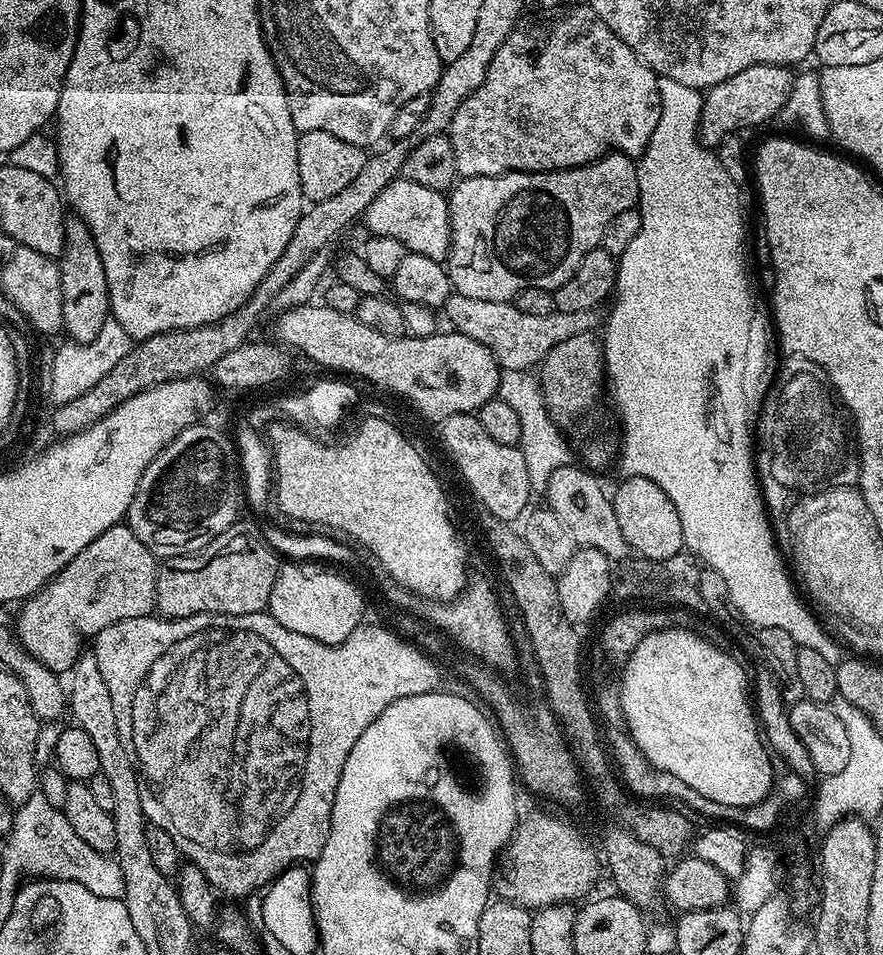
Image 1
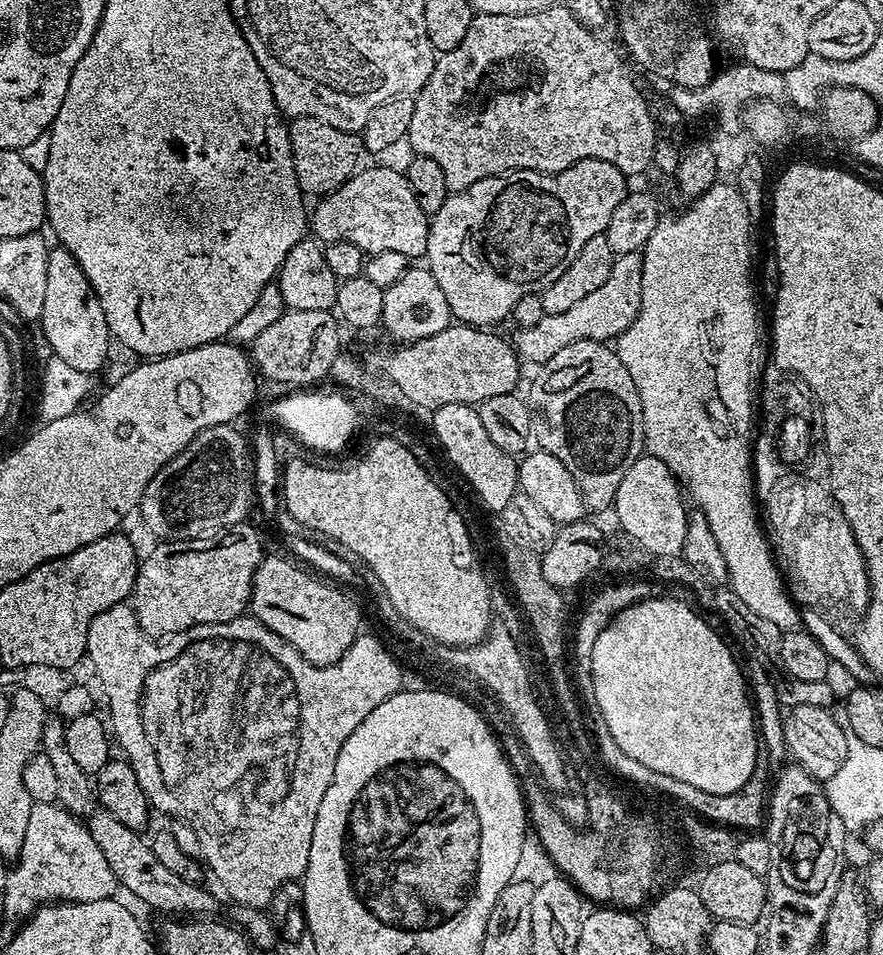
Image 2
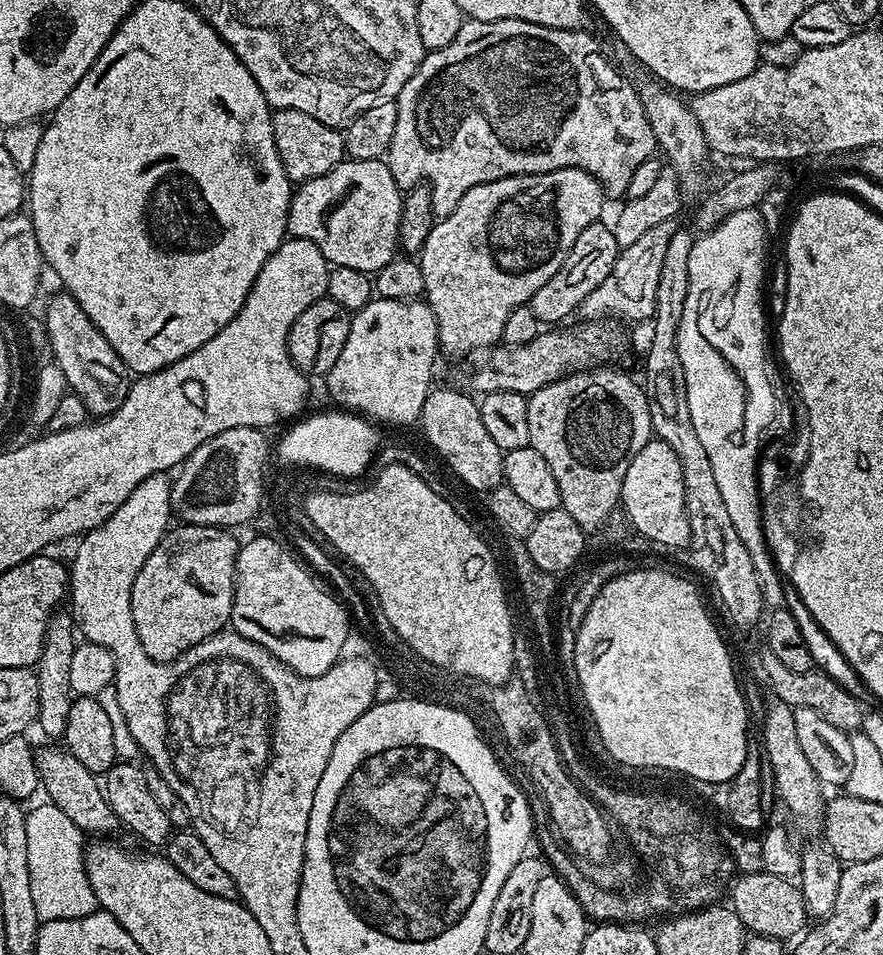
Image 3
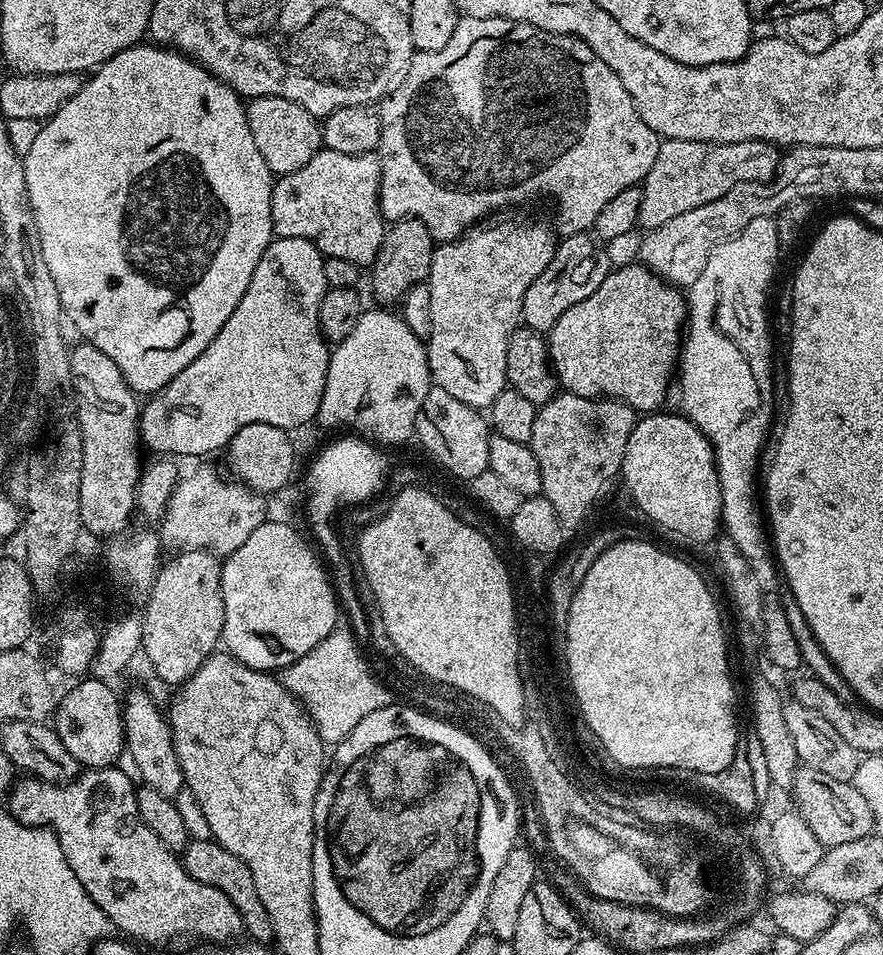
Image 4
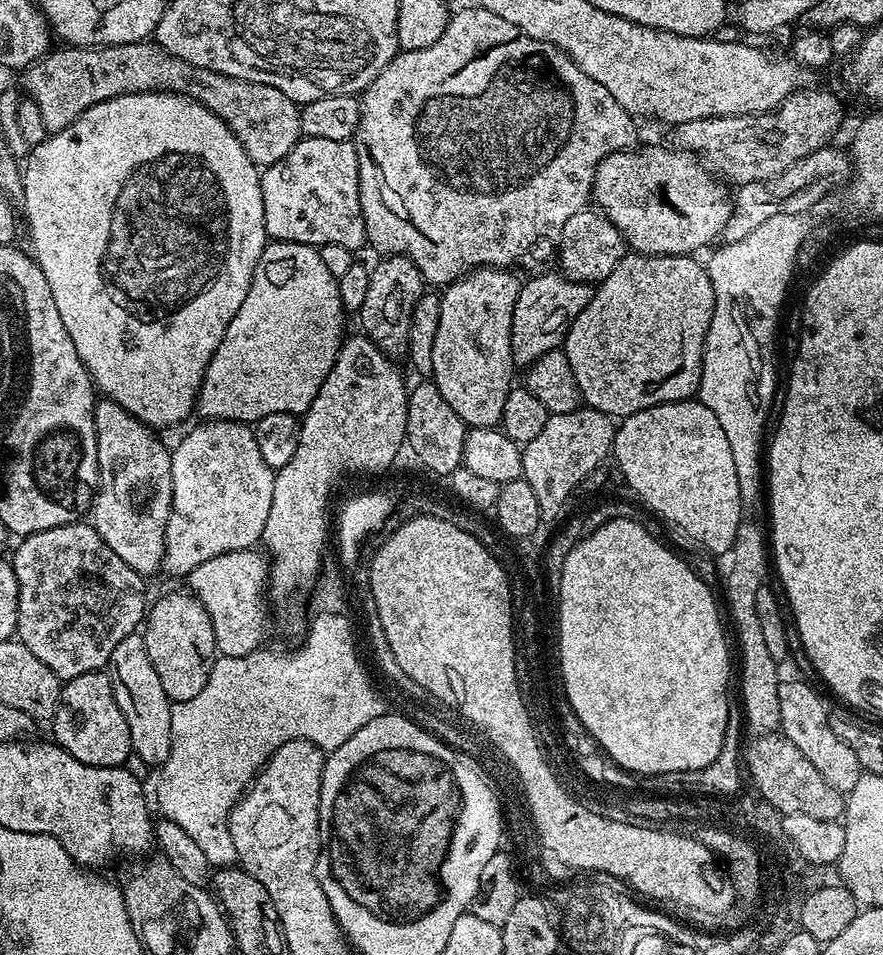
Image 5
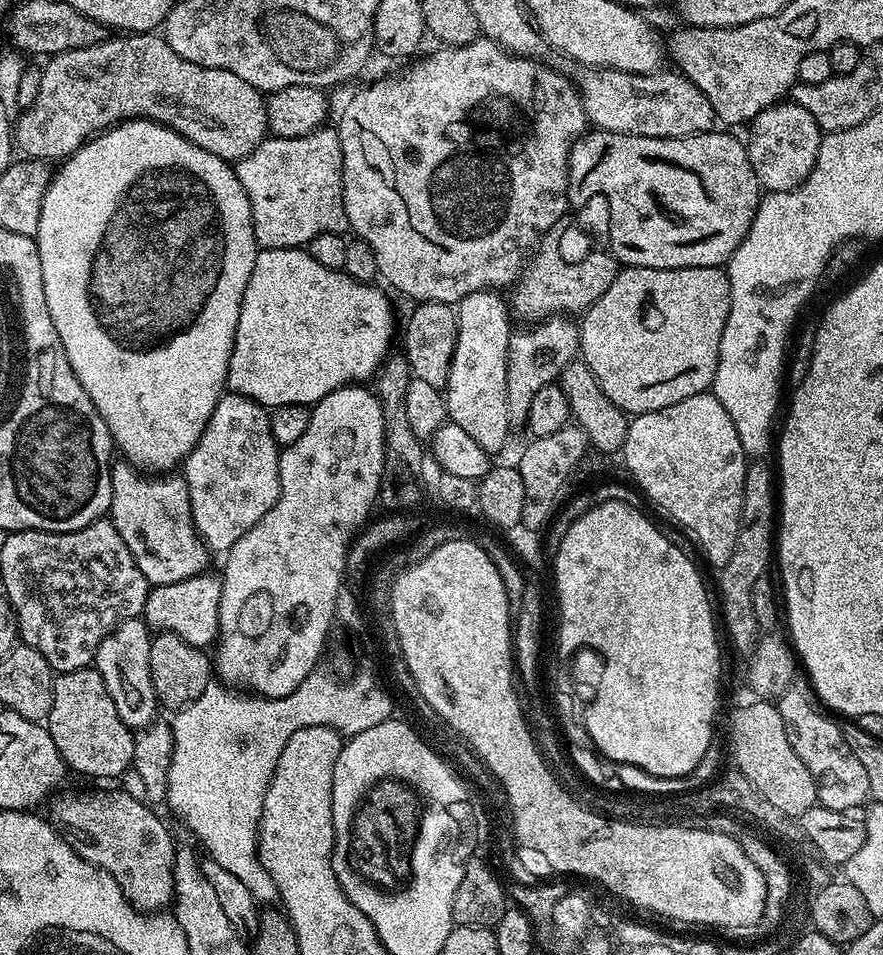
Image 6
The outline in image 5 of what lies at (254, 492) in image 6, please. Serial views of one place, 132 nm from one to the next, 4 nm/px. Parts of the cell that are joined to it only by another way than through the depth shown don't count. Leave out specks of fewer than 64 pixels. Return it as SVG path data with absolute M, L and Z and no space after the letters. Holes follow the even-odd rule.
M208 420L200 422L197 428L192 428L180 441L176 448L171 449L172 454L172 509L170 518L166 522L164 531L164 563L163 571L172 576L187 577L194 566L202 566L202 562L210 562L210 558L218 558L218 554L230 554L243 548L255 549L261 543L266 526L266 518L270 518L270 502L274 502L274 478L276 472L270 466L266 466L266 458L262 458L262 450L258 450L258 438L255 431L247 423L238 420Z

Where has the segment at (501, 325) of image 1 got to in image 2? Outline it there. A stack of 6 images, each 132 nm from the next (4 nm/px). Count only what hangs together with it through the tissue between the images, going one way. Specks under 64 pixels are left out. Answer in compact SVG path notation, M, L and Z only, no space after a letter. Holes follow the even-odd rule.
M631 252L616 257L614 266L610 270L610 278L598 286L591 294L586 294L570 310L563 314L550 314L542 318L542 322L529 328L521 328L515 334L514 347L521 361L528 360L533 366L546 363L562 346L570 346L570 342L579 340L615 341L638 318L638 310L642 306L642 262L640 252Z

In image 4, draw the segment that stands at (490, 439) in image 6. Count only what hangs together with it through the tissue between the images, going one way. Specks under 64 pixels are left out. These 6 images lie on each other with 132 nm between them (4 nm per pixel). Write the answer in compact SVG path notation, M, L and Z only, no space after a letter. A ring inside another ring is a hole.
M500 210L481 219L478 226L465 231L455 240L437 243L432 249L430 274L426 281L430 290L430 322L432 333L426 337L429 369L435 387L454 394L458 402L477 410L491 409L494 398L508 384L506 374L506 346L521 323L522 298L530 290L530 282L542 274L556 253L557 233L551 223L515 216L515 211Z

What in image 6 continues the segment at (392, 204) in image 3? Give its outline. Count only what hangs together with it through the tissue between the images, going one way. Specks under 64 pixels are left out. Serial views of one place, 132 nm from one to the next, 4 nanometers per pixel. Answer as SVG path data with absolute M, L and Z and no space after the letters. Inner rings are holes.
M335 127L315 128L305 136L294 138L265 138L254 151L246 154L246 158L235 161L234 167L238 182L242 182L242 190L246 190L246 198L250 198L254 238L261 249L304 248L318 234L343 233L348 228L342 182L342 146Z

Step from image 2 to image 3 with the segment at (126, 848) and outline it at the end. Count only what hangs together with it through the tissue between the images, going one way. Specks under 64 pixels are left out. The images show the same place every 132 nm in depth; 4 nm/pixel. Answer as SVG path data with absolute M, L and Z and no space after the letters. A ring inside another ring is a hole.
M48 747L52 748L35 749L38 774L43 791L48 791L47 799L56 804L84 834L89 832L112 834L112 831L118 828L118 821L108 804L108 797L104 794L97 773L86 770L86 766L82 766L82 762L78 762L78 758L74 758L63 747Z

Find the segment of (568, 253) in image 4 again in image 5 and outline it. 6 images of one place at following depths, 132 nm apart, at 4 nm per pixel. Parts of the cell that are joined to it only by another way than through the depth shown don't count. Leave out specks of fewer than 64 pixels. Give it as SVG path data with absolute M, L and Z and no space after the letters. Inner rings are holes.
M552 271L533 275L520 285L520 293L514 302L514 314L510 322L513 365L531 366L538 358L542 358L542 354L557 351L563 345L572 318L582 314L582 310L590 302L594 291L591 283L573 280L559 271Z

